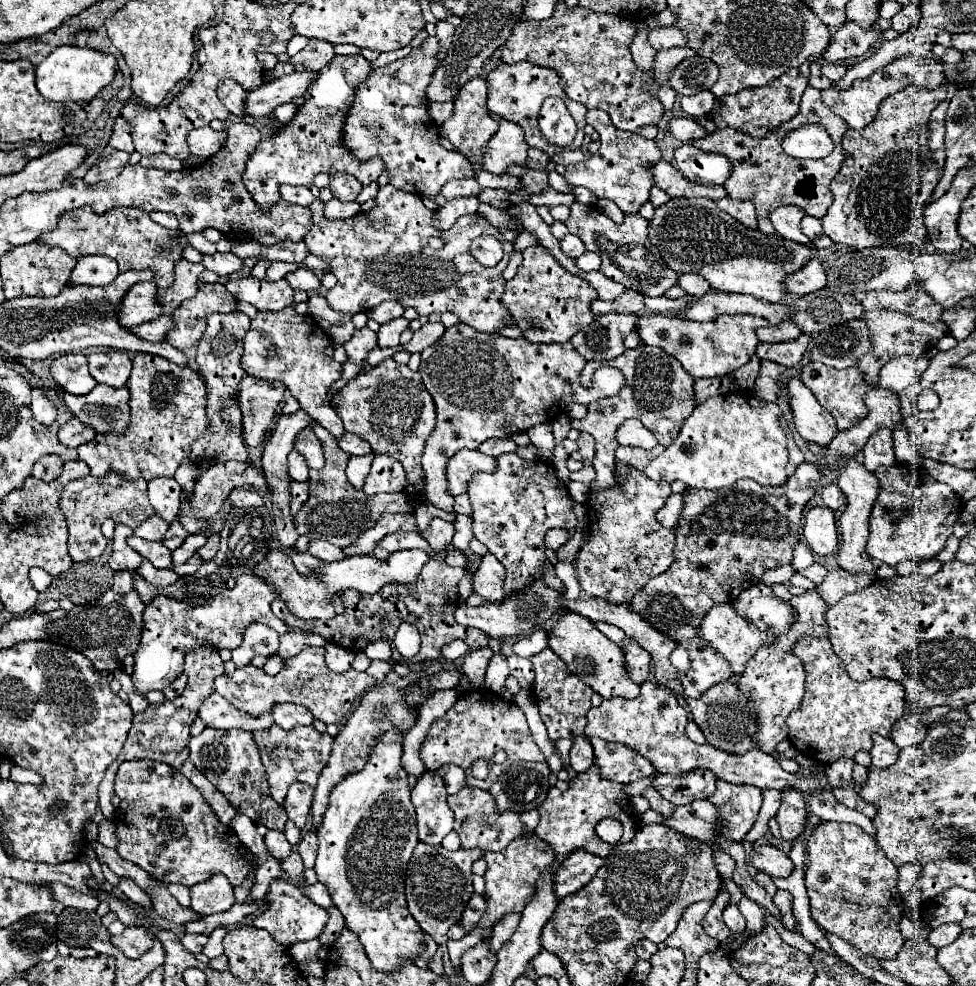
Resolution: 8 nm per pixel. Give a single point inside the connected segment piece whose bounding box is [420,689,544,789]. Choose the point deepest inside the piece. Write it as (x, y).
(480, 722)

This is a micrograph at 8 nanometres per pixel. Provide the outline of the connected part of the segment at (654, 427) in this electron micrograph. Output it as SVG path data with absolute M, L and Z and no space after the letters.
M640 345L638 349L626 349L618 359L606 361L606 365L616 367L626 377L626 387L610 399L600 399L588 405L588 413L584 419L571 419L572 429L586 431L596 439L596 457L592 461L592 467L596 471L596 477L590 485L590 497L598 495L600 489L610 489L614 481L614 451L618 447L616 443L616 429L626 419L638 419L646 429L654 433L660 445L668 447L682 429L682 423L692 415L696 401L694 401L694 379L684 371L684 367L678 363L678 359L670 357L666 351L658 347Z

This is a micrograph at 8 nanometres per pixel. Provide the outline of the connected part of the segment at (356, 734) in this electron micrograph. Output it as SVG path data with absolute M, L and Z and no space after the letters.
M378 683L362 695L354 713L342 725L338 735L334 737L330 761L324 767L324 771L318 779L318 785L314 789L314 801L310 807L314 831L322 825L322 815L326 813L326 803L328 803L328 795L330 795L332 787L338 783L338 779L344 779L346 775L360 771L360 767L366 763L366 755L370 755L370 747L374 747L374 739L378 739L378 731L386 731L386 727L396 725L396 727L402 727L402 733L408 733L414 727L414 723L416 723L414 711L410 711L410 707L406 707L406 703L402 703L402 687L396 687L392 683Z

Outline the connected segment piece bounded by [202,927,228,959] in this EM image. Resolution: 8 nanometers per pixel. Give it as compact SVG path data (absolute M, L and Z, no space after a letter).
M218 927L218 929L214 929L212 931L212 935L210 935L210 941L208 941L208 945L204 947L204 955L206 957L210 957L210 959L214 959L214 957L218 957L218 955L222 955L224 953L224 947L222 947L222 939L224 939L224 935L228 933L228 929L226 927Z

